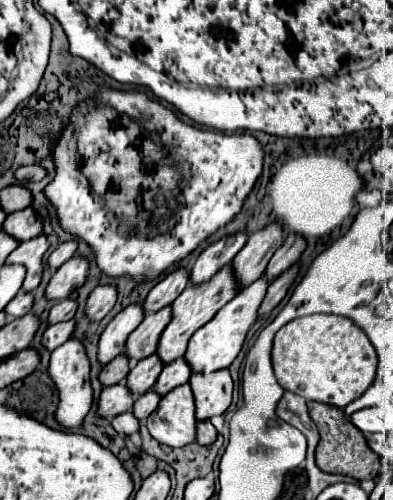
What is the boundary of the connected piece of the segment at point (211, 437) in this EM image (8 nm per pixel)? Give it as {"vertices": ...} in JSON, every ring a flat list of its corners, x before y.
{"vertices":[[199,420,197,424,197,442,199,444,211,444,217,438,217,430,211,424,211,420]]}

